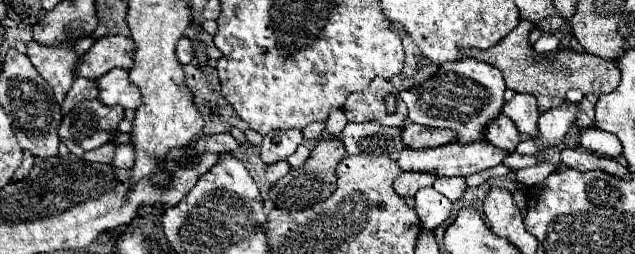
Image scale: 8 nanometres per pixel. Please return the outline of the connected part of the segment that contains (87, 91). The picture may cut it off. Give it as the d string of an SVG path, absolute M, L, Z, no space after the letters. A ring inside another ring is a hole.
M75 79L73 87L69 89L65 101L61 103L63 107L63 113L67 113L71 107L75 107L77 103L85 101L85 99L97 99L97 85L95 81L89 81L89 79Z

